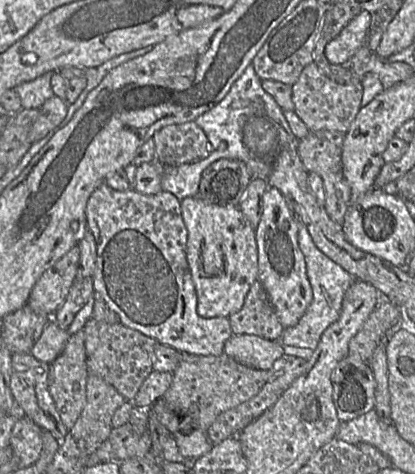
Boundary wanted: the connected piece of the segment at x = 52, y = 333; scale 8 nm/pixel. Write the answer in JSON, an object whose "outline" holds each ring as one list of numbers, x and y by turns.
{"outline":[[50,319,29,354,38,361,51,365,63,351,70,336,67,329,61,329]]}

